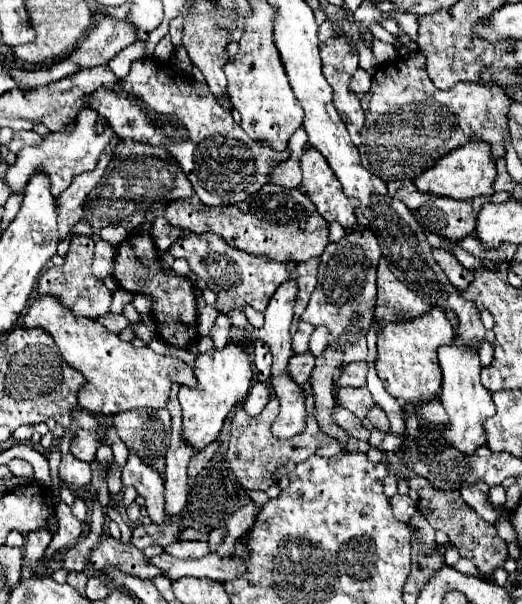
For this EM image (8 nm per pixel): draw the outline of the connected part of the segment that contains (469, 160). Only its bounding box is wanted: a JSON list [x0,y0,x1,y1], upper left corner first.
[415,141,497,201]

